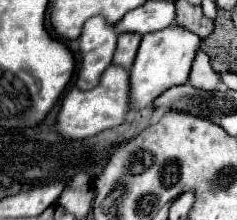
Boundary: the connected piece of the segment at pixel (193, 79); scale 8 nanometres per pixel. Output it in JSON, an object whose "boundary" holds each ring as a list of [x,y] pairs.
{"boundary":[[[199,49],[195,53],[193,65],[191,65],[191,73],[189,73],[189,83],[197,89],[205,89],[205,91],[215,91],[221,89],[219,85],[219,77],[217,73],[211,69],[209,65],[209,57]]]}

